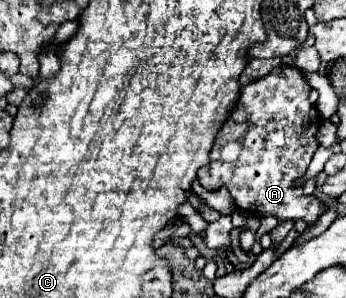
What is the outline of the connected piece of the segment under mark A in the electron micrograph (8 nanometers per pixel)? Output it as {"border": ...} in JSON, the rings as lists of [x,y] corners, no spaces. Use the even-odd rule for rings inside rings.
{"border":[[[281,65],[269,75],[245,85],[241,89],[241,105],[215,139],[209,167],[197,173],[199,183],[207,191],[227,187],[235,207],[251,215],[273,215],[279,221],[305,221],[307,227],[313,227],[325,213],[325,205],[315,195],[305,195],[303,189],[295,185],[295,181],[305,175],[319,147],[315,133],[321,119],[317,107],[309,103],[309,93],[311,87],[303,73],[289,65]],[[243,121],[247,123],[245,135]]]}

